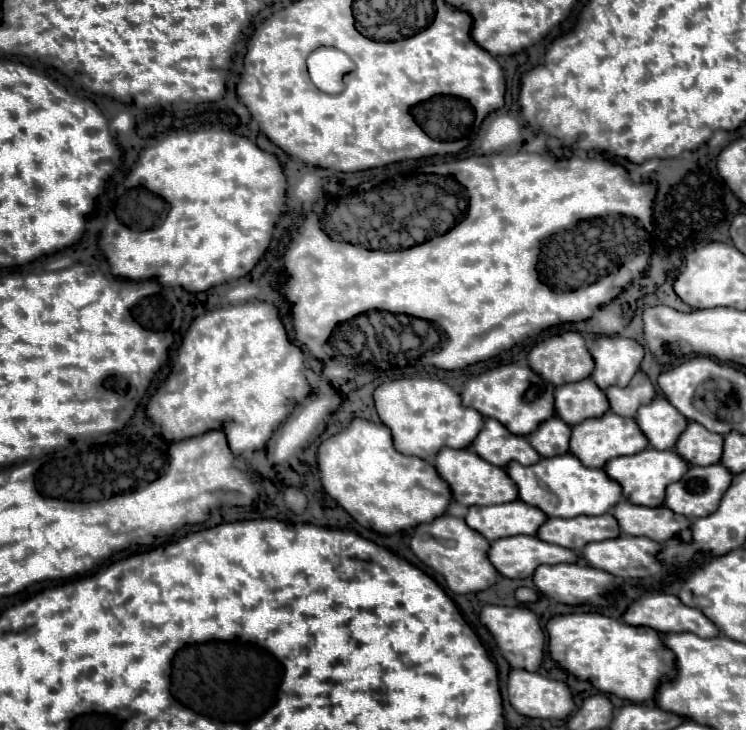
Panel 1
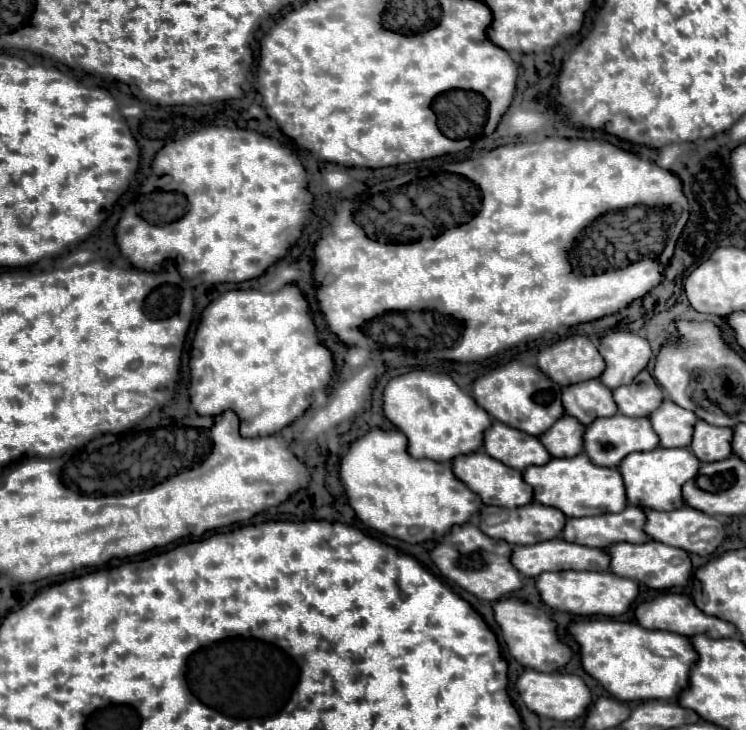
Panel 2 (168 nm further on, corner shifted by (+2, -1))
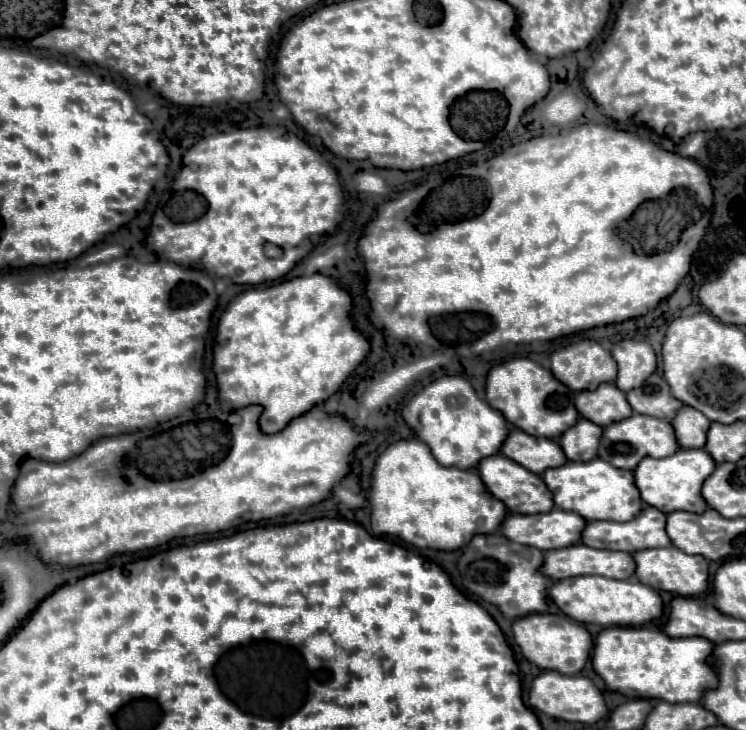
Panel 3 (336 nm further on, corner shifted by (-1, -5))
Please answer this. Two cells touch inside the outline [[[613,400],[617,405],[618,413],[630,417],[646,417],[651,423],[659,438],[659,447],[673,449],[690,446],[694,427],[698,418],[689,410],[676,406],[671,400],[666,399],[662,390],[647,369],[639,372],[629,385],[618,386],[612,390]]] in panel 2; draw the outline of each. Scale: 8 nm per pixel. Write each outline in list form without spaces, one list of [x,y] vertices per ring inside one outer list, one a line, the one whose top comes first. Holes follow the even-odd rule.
[[[647,369],[639,372],[629,385],[618,386],[612,390],[618,413],[630,417],[646,417],[657,410],[663,399],[662,390]]]
[[[663,399],[661,406],[646,416],[659,438],[659,447],[673,449],[690,446],[698,418],[689,410]]]

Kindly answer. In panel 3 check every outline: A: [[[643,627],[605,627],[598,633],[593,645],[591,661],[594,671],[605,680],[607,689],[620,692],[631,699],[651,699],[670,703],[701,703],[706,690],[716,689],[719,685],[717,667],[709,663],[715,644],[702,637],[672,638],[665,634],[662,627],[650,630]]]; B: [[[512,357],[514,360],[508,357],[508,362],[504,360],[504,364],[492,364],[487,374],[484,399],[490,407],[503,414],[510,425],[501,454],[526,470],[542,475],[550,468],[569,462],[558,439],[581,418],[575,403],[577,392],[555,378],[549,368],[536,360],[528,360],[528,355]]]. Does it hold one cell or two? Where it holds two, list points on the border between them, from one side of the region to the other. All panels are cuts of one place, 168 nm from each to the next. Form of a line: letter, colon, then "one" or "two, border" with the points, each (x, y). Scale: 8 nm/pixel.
A: one
B: two, border (510, 426), (522, 429), (531, 435), (551, 437), (557, 440)

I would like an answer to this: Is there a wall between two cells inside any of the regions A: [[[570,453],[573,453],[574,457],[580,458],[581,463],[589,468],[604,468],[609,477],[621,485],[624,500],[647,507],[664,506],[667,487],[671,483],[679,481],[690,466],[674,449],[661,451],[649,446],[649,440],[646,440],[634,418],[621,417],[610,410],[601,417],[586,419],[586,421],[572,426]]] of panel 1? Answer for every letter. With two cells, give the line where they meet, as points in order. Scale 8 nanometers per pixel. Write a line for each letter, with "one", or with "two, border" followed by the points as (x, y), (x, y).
A: two, border (648, 446), (633, 454), (615, 456), (604, 467)

